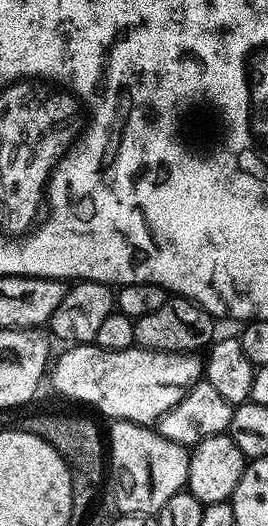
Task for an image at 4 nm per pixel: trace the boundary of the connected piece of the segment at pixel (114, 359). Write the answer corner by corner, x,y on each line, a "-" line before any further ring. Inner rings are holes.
75,343
64,349
67,350
60,355
59,362
57,357
50,374
56,391
71,401
84,401
85,404
100,409
107,419
135,421
138,425
158,422
174,405
181,403
188,389
196,385
205,373
204,362
193,353
166,353
142,347
132,347
125,351
105,351
94,343

